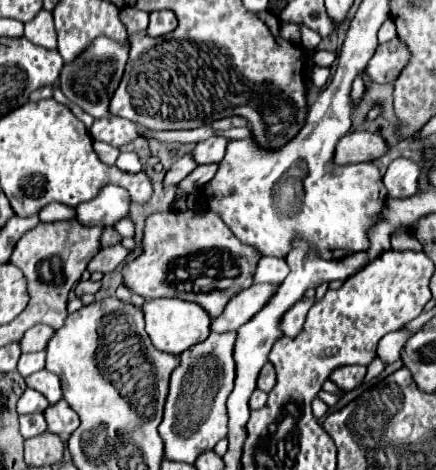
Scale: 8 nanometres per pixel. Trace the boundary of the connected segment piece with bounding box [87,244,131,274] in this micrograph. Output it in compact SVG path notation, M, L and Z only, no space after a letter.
M115 244L115 246L109 246L109 248L101 248L89 262L87 270L89 272L113 272L123 260L125 256L129 254L131 250L123 248L121 244Z

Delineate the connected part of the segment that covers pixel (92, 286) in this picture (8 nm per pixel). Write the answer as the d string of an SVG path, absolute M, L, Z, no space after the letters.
M79 281L75 287L75 293L77 296L82 294L95 294L101 288L101 282L97 281Z

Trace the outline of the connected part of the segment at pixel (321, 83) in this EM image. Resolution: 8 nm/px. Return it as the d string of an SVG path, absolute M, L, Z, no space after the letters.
M315 65L313 67L313 74L311 76L313 84L317 89L324 88L330 79L330 68L320 67Z

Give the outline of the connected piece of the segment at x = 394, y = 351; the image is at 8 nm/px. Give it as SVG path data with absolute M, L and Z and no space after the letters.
M391 332L391 334L381 338L379 348L377 348L377 356L385 362L385 366L399 360L399 352L401 352L401 348L409 336L411 334L407 334L407 332Z

